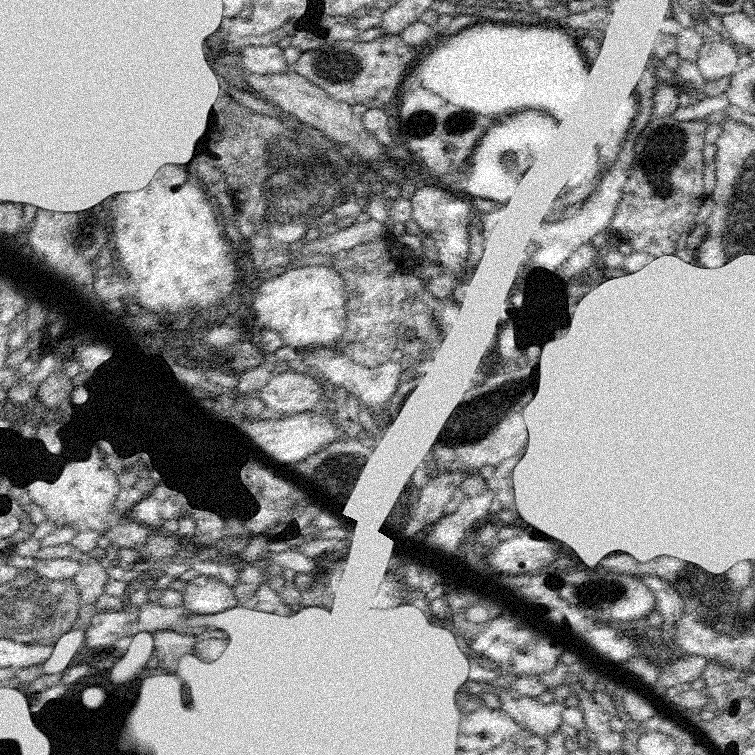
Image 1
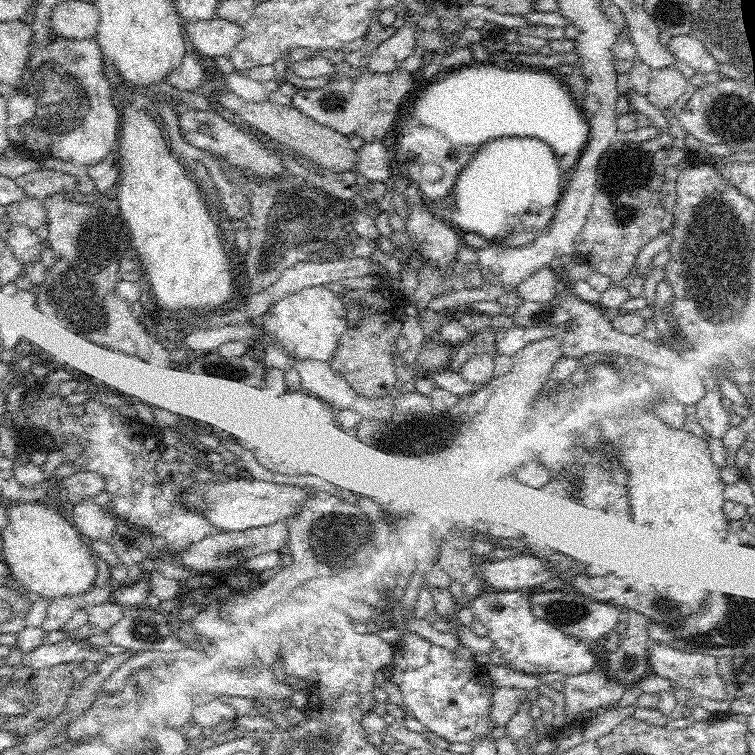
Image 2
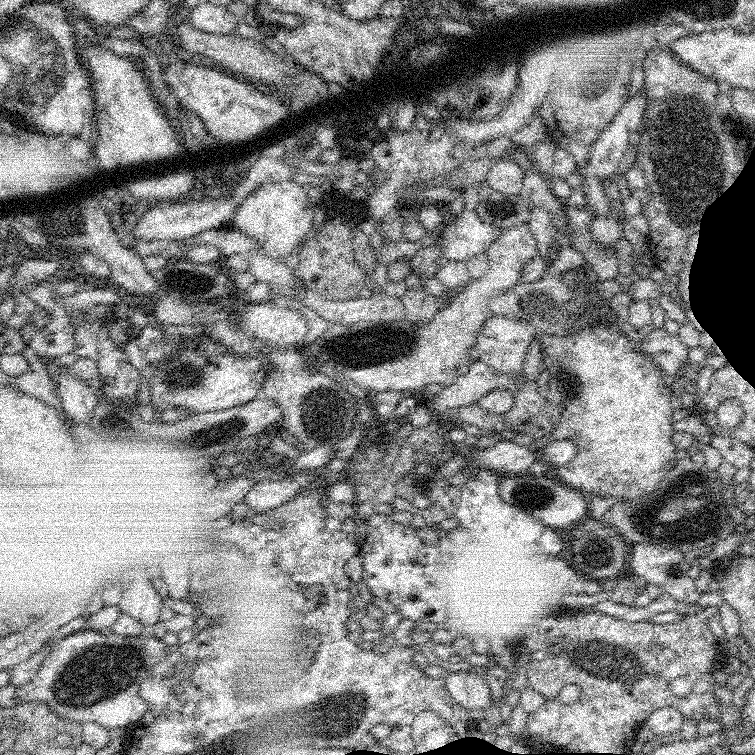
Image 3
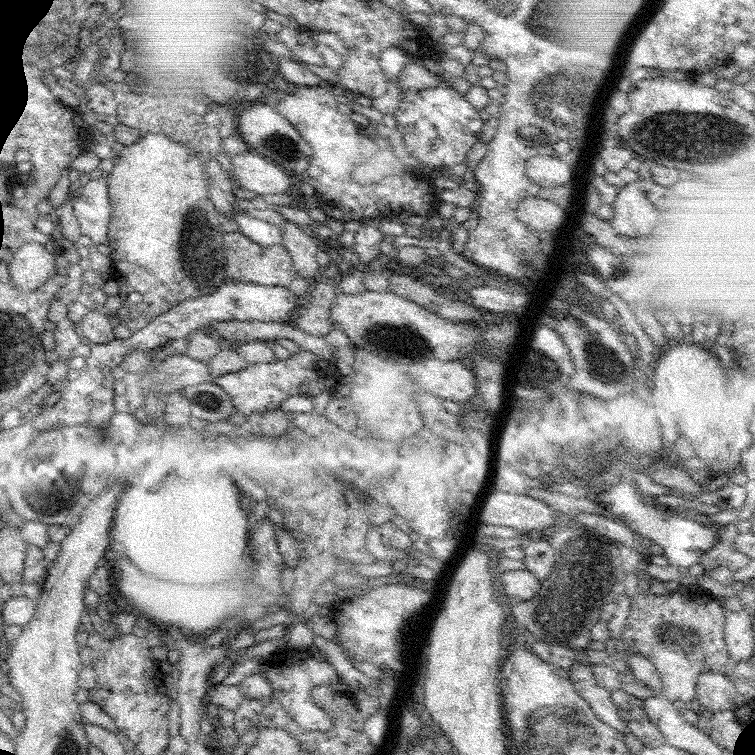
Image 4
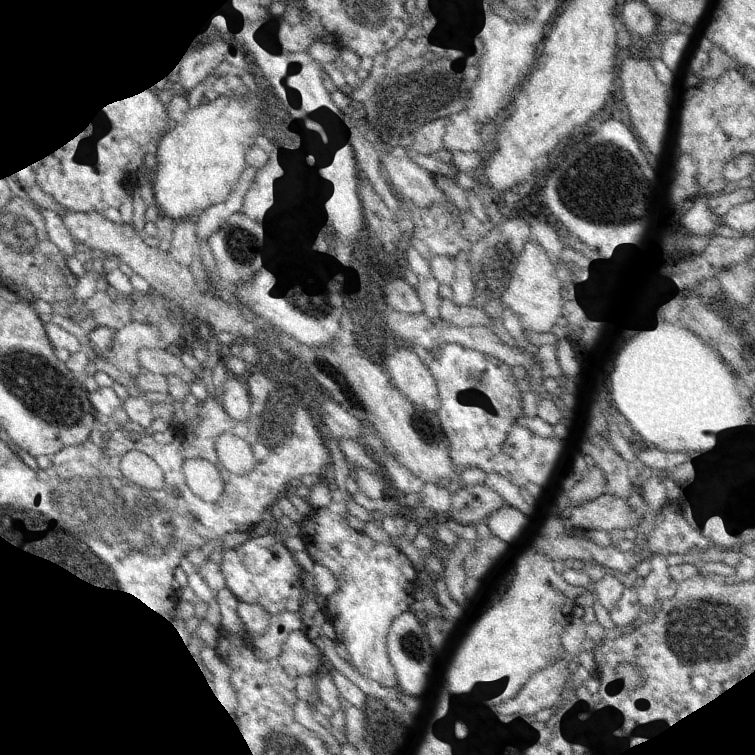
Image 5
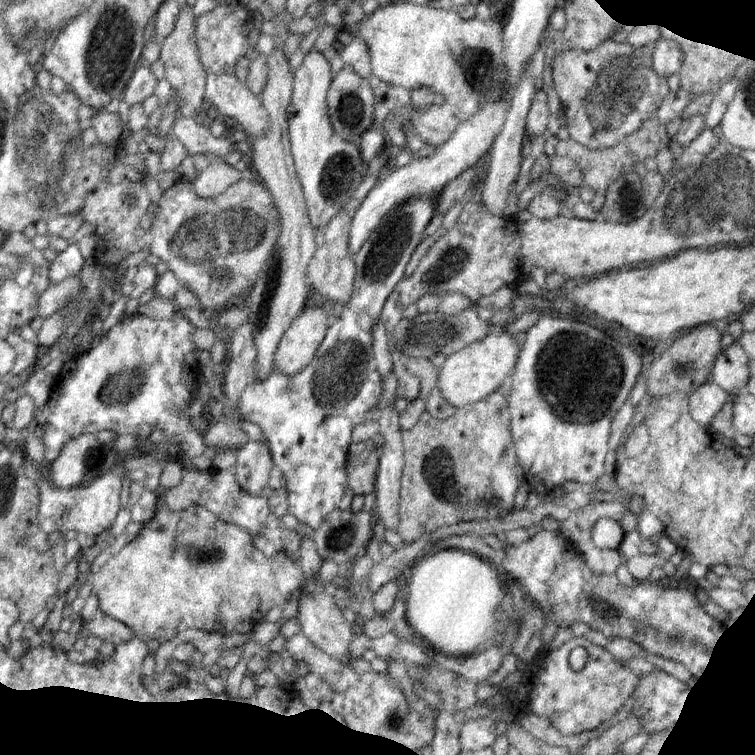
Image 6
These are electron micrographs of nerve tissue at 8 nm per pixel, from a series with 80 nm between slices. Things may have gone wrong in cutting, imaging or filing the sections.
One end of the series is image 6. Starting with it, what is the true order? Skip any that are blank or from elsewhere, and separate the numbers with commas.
6, 5, 4, 3, 2, 1

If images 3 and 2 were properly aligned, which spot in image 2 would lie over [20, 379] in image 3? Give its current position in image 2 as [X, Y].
[34, 483]

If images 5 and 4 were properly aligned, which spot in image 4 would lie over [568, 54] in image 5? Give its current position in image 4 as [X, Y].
[478, 713]

